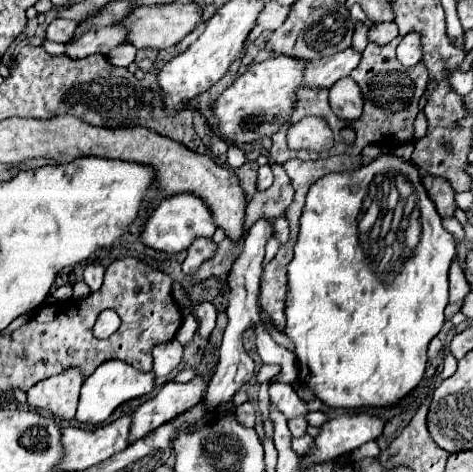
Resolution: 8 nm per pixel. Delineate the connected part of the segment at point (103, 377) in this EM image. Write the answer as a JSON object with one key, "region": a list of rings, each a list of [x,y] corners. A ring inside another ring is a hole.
{"region":[[[105,361],[83,383],[75,419],[79,423],[85,423],[85,425],[101,425],[121,403],[125,403],[129,399],[143,397],[143,395],[151,393],[153,387],[155,387],[155,373],[143,373],[143,371],[135,369],[135,367],[129,367],[123,361]]]}

